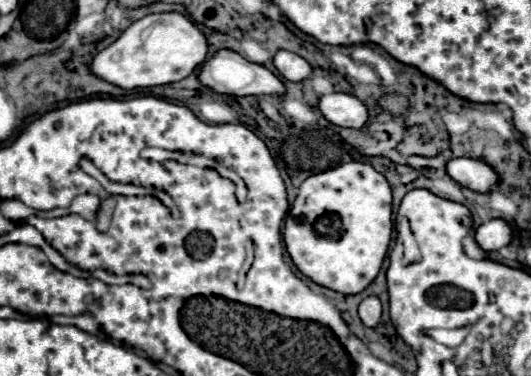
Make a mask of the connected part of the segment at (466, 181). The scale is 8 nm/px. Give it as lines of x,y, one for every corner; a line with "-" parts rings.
451,158
447,162
447,174
461,186
475,192
489,192
497,186
497,174
491,166
473,158

